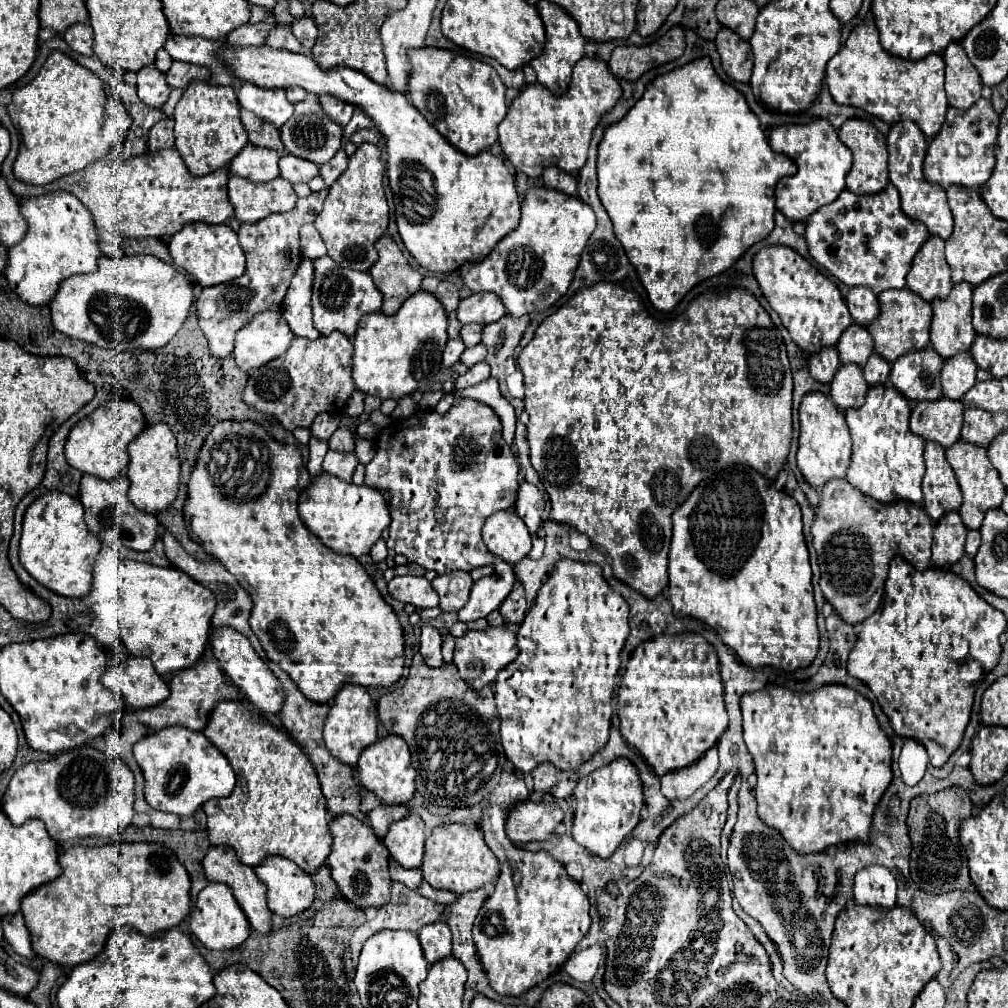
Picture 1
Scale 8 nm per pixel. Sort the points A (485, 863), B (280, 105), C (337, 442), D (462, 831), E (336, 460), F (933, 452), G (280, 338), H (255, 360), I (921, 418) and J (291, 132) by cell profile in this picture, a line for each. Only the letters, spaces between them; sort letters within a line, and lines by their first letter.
A D
B
C
E
F
G H
I
J

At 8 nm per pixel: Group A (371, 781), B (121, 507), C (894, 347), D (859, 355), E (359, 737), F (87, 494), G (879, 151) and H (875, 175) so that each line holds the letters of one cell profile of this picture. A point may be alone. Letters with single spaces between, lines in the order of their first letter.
A
B F
C
D
E
G H

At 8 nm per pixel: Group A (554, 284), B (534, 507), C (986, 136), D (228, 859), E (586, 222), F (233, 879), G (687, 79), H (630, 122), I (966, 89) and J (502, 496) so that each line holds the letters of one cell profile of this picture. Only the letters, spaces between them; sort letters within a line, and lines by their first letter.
A E
B
C
D F
G H
I
J

